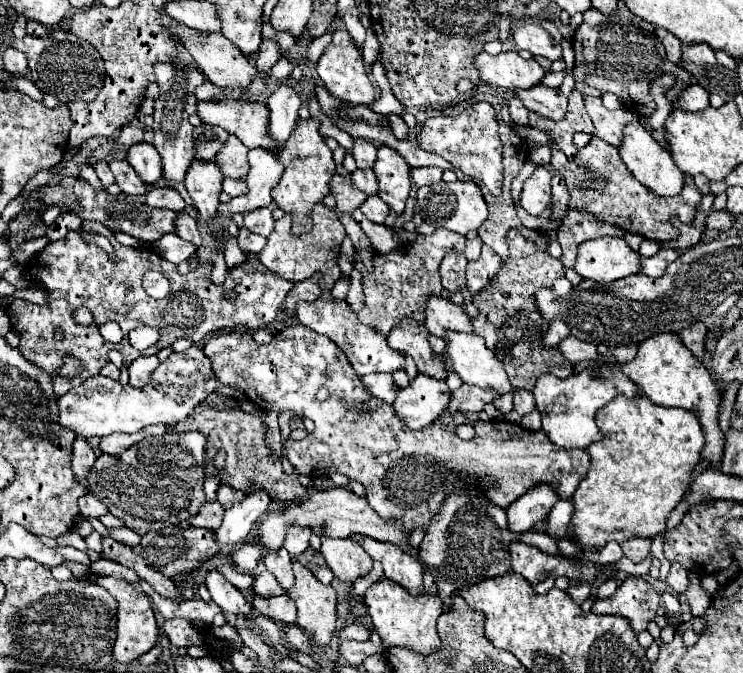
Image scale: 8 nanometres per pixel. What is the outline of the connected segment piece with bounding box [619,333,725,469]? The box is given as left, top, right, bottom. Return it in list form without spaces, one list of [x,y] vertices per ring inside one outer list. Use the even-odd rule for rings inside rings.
[[[665,333],[655,335],[639,345],[637,357],[633,361],[619,365],[621,371],[625,371],[639,387],[641,391],[661,407],[681,407],[685,411],[693,411],[699,417],[703,435],[705,435],[705,447],[701,451],[701,461],[707,461],[711,467],[719,467],[723,459],[723,443],[725,435],[719,429],[717,413],[721,403],[721,391],[711,379],[709,371],[681,347],[681,339],[677,333]]]

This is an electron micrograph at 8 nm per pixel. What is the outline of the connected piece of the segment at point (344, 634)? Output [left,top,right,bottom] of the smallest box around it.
[339,623,371,641]

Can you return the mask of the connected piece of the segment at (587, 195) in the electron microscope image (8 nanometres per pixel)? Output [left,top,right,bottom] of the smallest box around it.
[569,137,701,241]

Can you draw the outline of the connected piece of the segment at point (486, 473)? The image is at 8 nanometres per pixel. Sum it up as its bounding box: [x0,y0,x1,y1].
[203,325,589,533]

